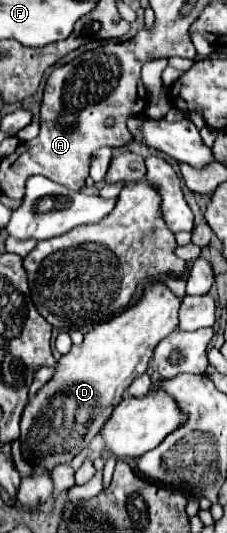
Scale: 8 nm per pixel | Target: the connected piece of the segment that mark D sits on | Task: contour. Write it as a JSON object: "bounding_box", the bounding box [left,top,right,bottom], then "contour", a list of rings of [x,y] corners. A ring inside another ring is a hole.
{"bounding_box":[20,282,180,470],"contour":[[[162,282],[156,284],[146,284],[142,300],[120,312],[108,322],[98,324],[92,328],[80,346],[72,346],[68,354],[64,354],[58,360],[56,374],[52,380],[48,380],[36,396],[30,398],[28,406],[24,408],[22,420],[20,420],[20,444],[22,444],[22,456],[24,460],[34,466],[34,468],[46,468],[52,470],[58,464],[70,462],[80,448],[86,448],[90,440],[100,432],[102,424],[108,420],[112,408],[122,400],[124,390],[132,384],[134,378],[142,376],[150,364],[152,352],[158,346],[160,340],[164,340],[168,334],[172,334],[178,326],[178,308],[180,308],[180,298],[176,298],[170,288]]]}

